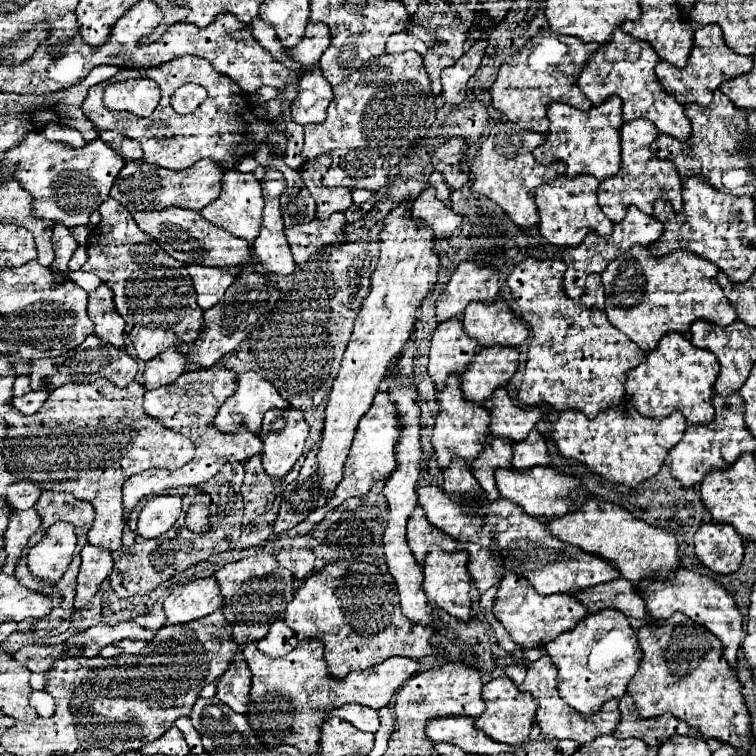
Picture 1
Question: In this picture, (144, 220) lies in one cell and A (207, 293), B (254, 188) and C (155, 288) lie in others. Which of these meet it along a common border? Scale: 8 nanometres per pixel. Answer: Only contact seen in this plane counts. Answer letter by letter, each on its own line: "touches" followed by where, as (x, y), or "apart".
A: touches (223, 268)
B: touches (222, 227)
C: touches (156, 241)

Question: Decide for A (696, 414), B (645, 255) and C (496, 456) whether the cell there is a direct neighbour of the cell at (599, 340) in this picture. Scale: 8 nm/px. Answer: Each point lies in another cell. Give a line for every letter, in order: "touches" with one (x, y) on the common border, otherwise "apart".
A: touches (626, 375)
B: touches (624, 334)
C: apart

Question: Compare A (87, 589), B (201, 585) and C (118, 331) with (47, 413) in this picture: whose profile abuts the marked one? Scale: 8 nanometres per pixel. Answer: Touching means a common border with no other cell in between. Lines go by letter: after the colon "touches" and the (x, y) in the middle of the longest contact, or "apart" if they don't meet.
A: touches (100, 546)
B: apart
C: apart

